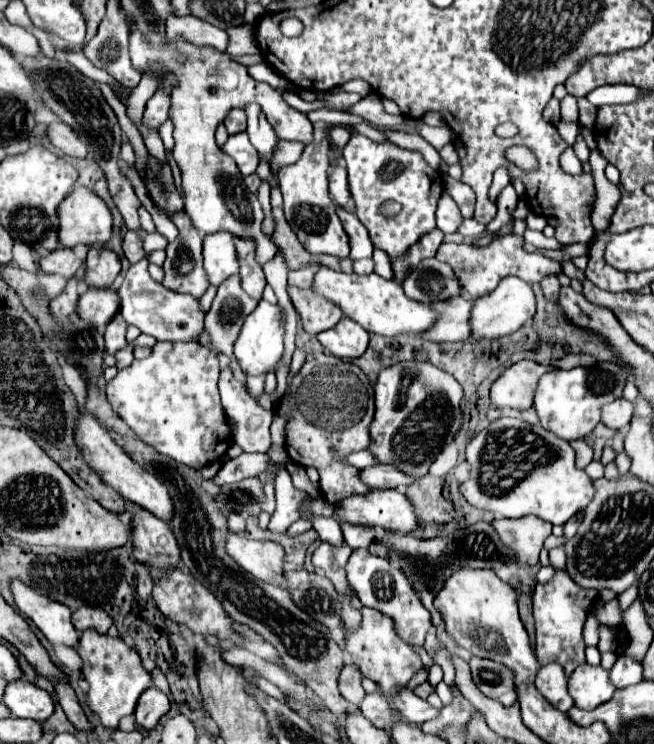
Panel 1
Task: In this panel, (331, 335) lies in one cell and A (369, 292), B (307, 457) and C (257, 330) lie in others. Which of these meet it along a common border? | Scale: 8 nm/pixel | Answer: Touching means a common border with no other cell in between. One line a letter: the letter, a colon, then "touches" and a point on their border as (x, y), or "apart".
A: touches (359, 324)
B: touches (337, 356)
C: apart

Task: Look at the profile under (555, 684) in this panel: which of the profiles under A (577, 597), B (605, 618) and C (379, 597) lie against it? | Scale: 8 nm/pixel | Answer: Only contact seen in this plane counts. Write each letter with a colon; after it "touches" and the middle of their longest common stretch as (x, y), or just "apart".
A: touches (557, 664)
B: apart
C: apart

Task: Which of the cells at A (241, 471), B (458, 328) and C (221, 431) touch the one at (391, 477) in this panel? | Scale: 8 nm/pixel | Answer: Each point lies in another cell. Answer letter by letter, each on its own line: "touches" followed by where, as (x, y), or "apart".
A: apart
B: apart
C: apart

